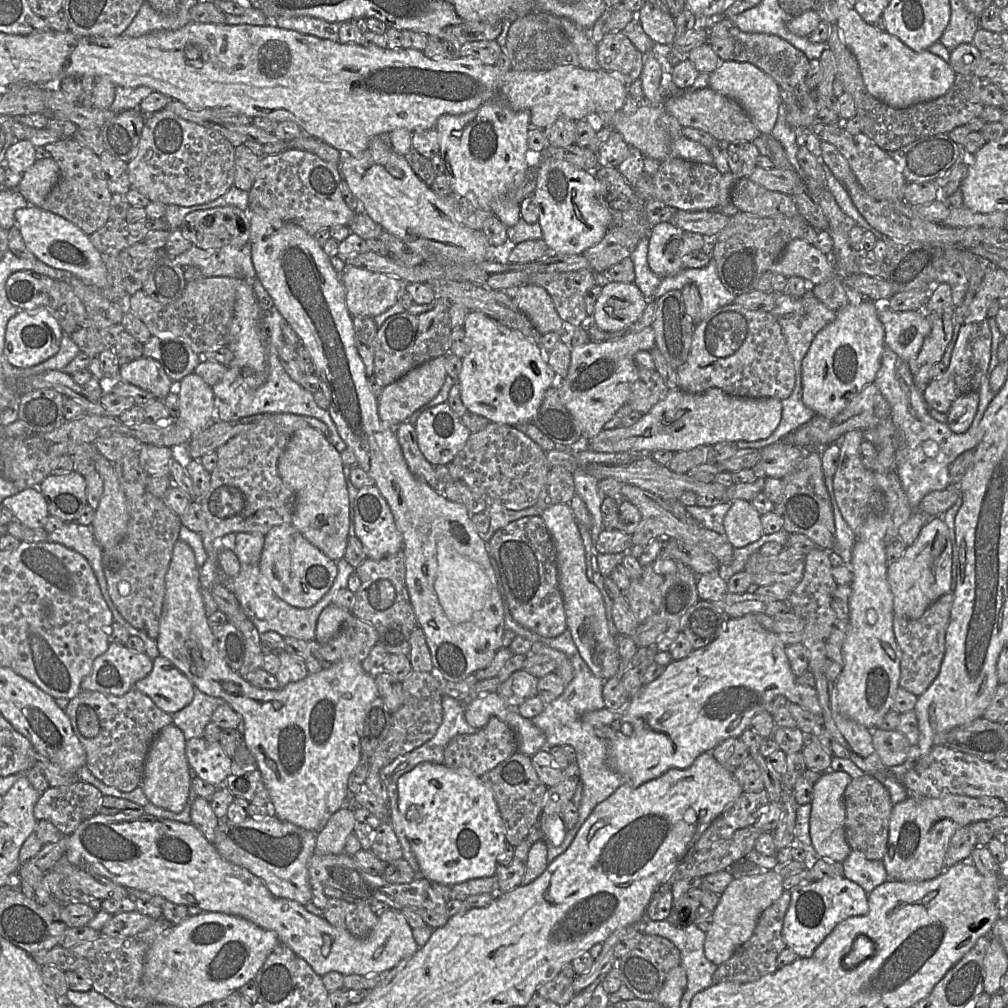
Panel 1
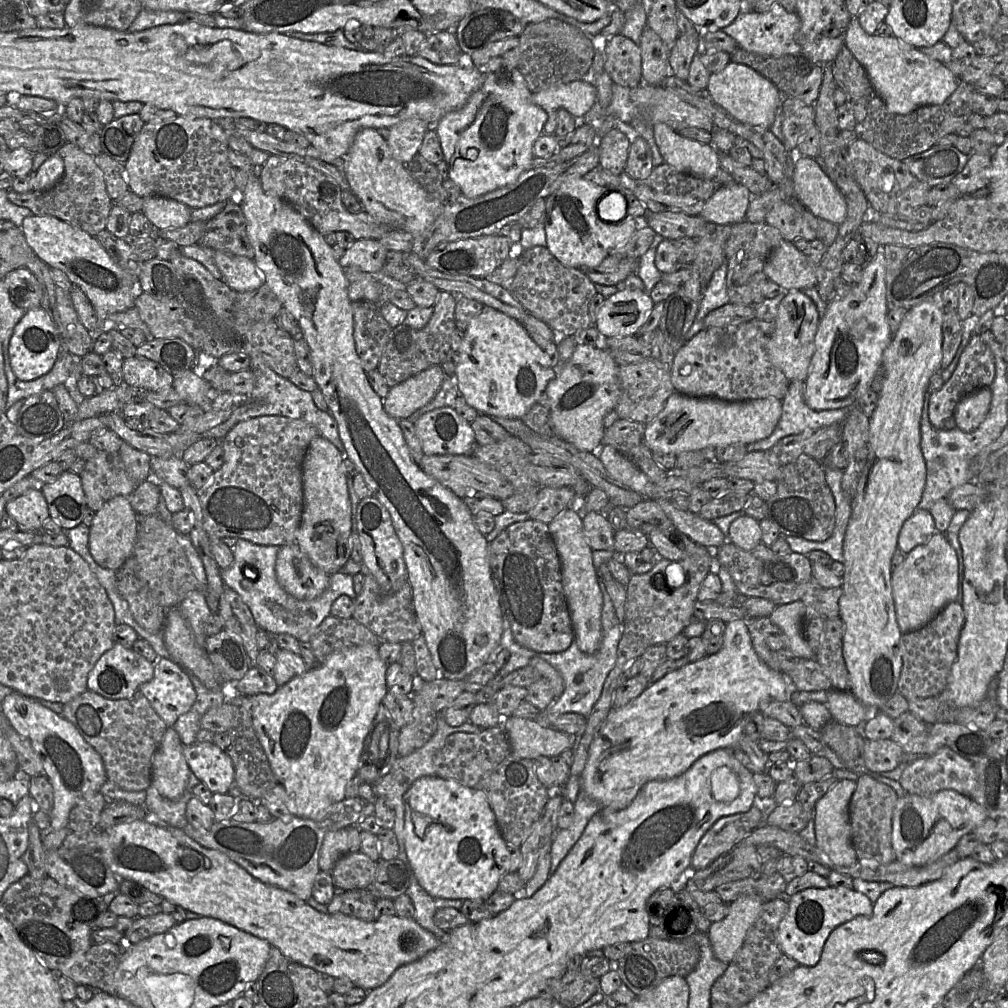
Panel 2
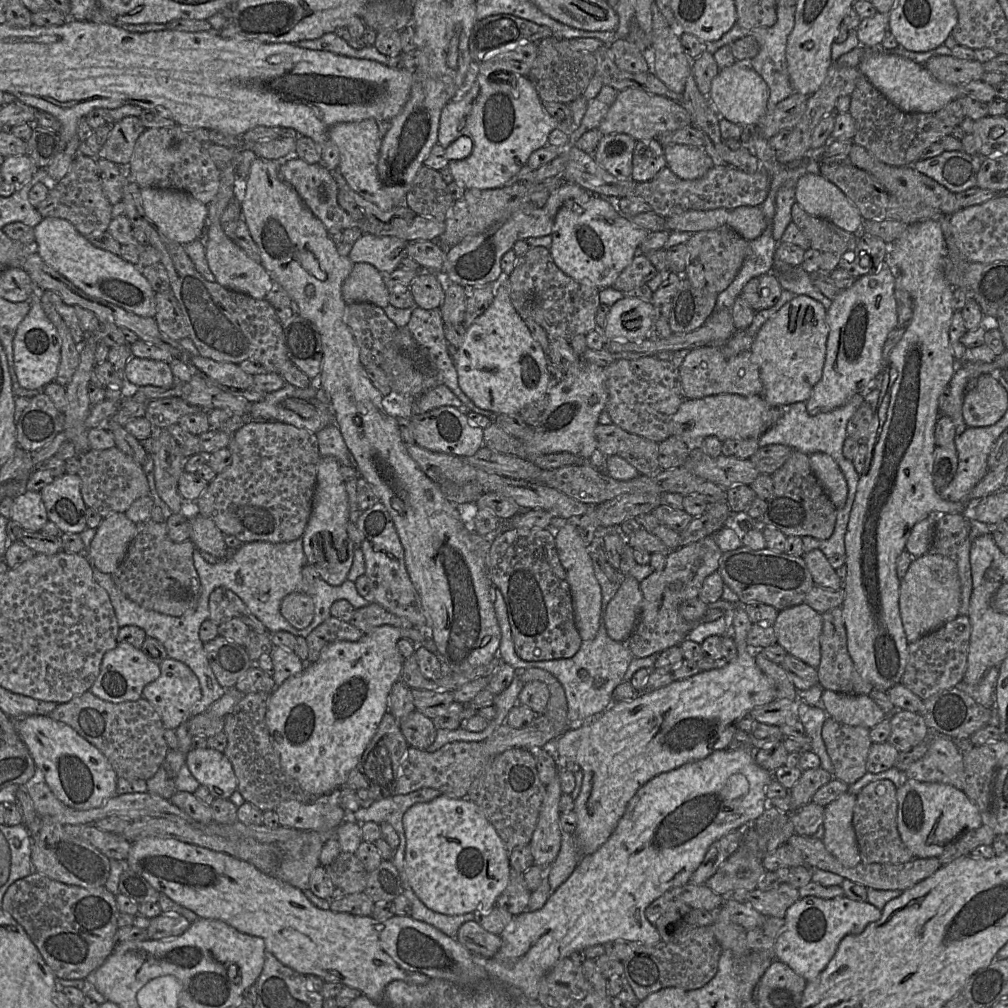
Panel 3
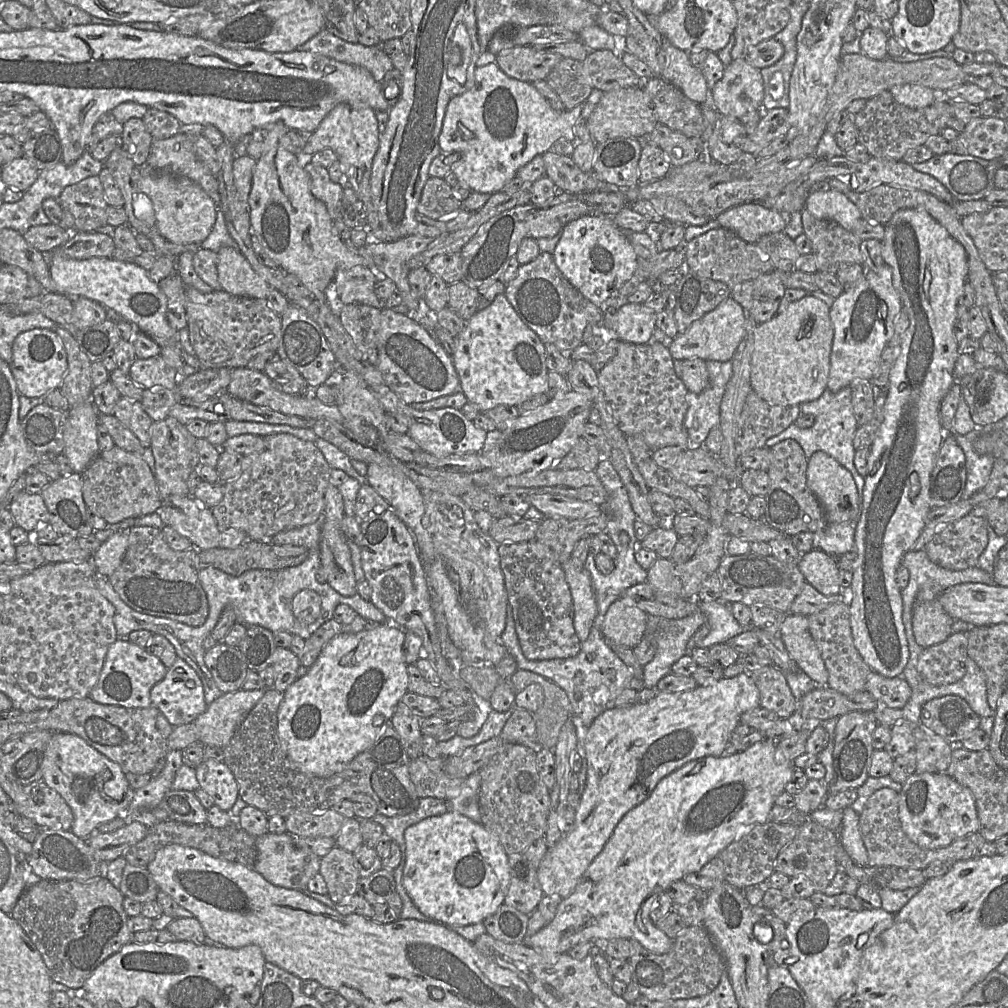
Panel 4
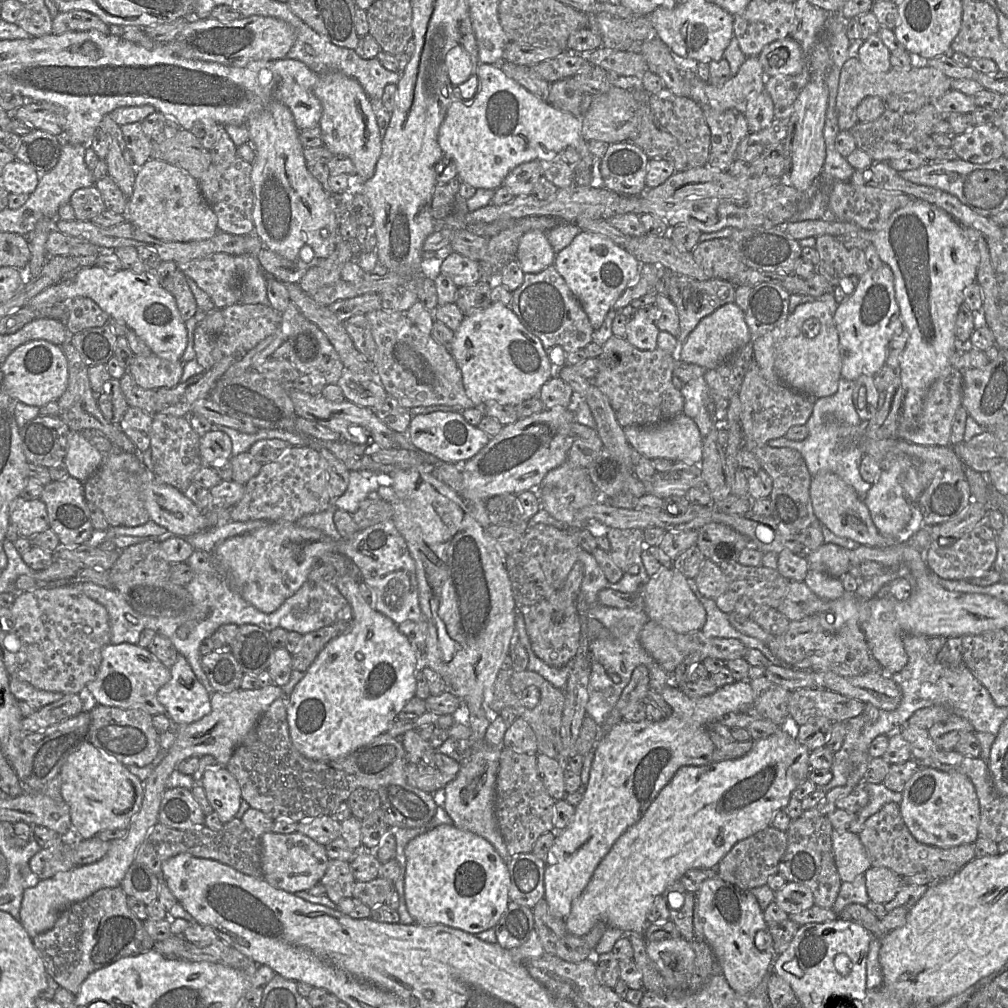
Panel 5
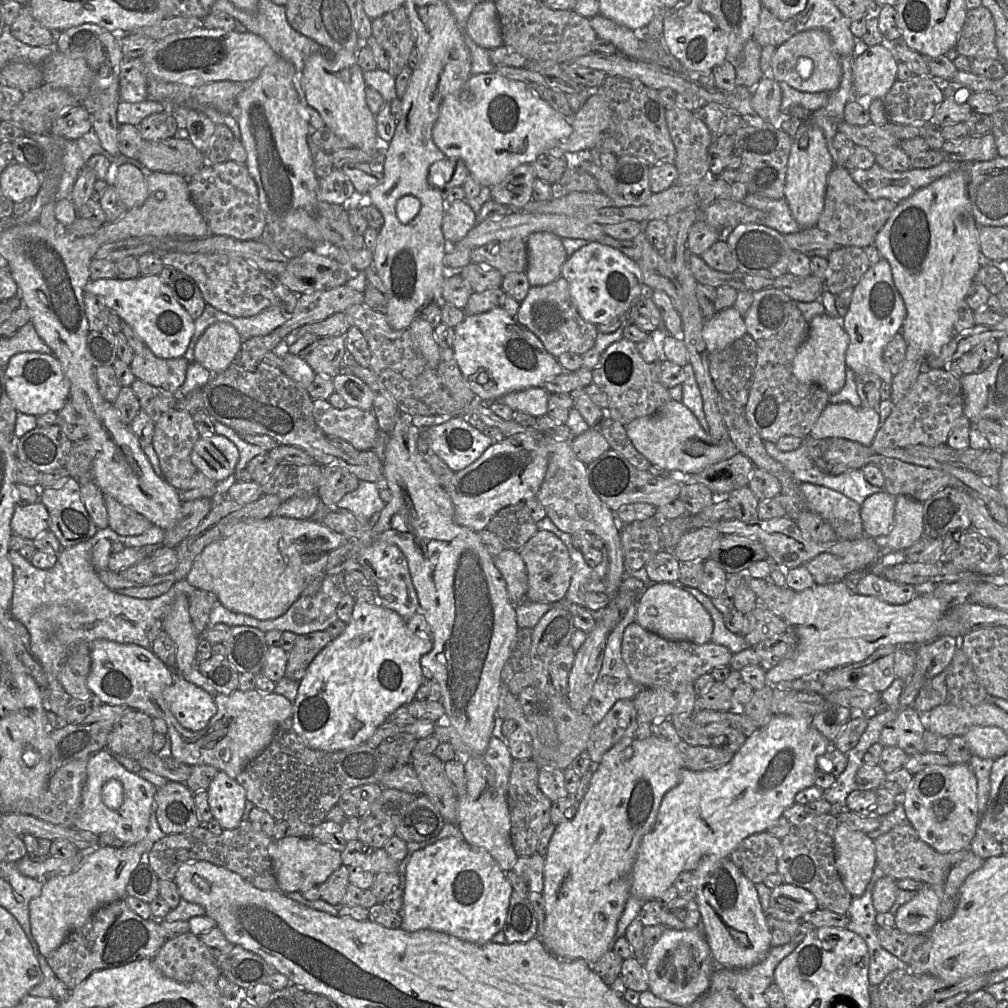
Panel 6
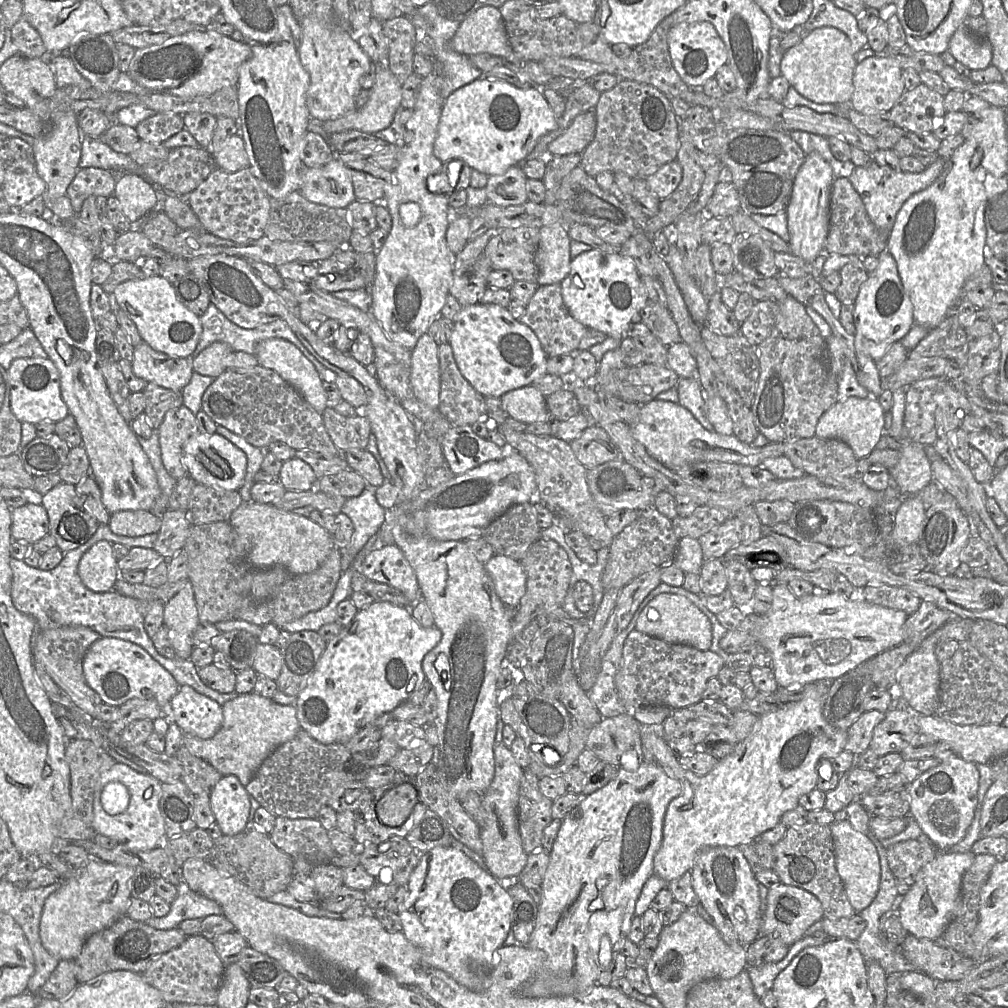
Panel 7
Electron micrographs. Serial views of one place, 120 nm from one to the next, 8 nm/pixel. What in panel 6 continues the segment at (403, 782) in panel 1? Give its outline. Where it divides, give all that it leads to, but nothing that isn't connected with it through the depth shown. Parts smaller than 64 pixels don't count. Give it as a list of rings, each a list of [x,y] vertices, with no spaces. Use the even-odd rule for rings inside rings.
[[[455,837],[443,838],[414,851],[406,865],[401,929],[406,932],[430,930],[484,945],[503,929],[512,893],[506,873],[486,850]]]

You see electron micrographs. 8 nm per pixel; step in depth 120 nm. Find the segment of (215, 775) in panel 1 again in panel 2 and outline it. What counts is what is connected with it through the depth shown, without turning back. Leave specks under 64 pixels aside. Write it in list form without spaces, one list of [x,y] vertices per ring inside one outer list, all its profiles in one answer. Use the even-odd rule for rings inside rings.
[[[213,742],[182,746],[190,770],[214,793],[226,794],[234,783],[231,757]]]

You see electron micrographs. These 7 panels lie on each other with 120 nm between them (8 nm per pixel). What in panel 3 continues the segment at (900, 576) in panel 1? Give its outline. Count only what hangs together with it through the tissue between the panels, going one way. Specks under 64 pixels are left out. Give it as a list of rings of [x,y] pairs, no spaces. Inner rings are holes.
[[[934,552],[914,558],[900,580],[899,609],[908,643],[938,629],[958,616],[961,583],[954,559]]]

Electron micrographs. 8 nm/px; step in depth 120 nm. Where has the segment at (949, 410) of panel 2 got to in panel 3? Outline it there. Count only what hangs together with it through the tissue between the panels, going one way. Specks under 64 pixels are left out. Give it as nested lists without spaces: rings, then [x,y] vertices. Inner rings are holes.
[[[940,413],[935,424],[934,436],[933,485],[940,491],[950,484],[958,467],[955,426],[946,414]]]

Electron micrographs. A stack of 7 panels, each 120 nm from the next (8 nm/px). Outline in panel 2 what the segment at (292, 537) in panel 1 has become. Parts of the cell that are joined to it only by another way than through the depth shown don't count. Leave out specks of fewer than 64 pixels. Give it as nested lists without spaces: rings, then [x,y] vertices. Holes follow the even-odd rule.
[[[297,543],[279,547],[275,573],[279,585],[299,600],[313,600],[329,585],[329,575],[318,569]]]

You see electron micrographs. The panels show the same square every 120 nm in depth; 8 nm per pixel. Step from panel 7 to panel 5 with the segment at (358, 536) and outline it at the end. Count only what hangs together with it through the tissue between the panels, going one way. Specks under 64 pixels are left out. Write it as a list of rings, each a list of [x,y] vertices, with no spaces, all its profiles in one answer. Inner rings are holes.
[[[352,470],[349,473],[349,484],[340,497],[333,500],[337,510],[345,510],[353,515],[372,492],[376,492],[383,479],[390,478],[388,474],[368,470]]]

